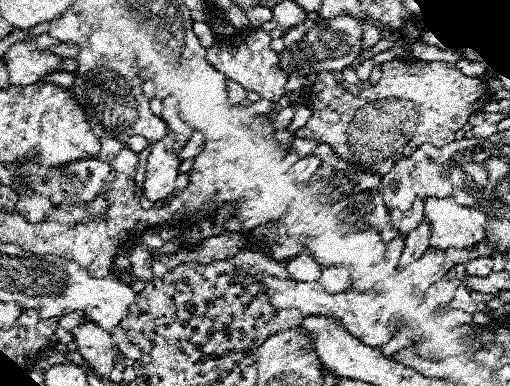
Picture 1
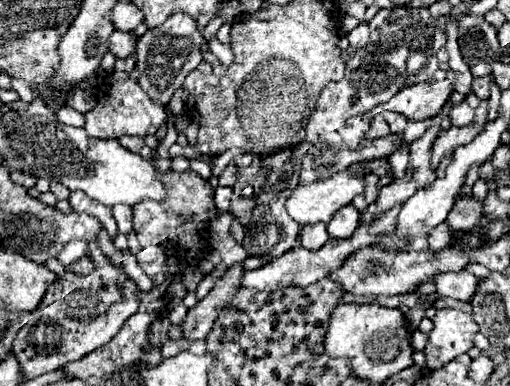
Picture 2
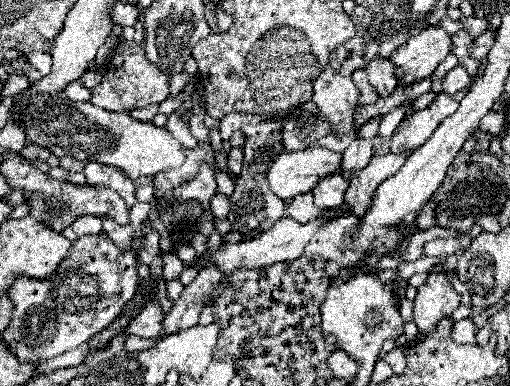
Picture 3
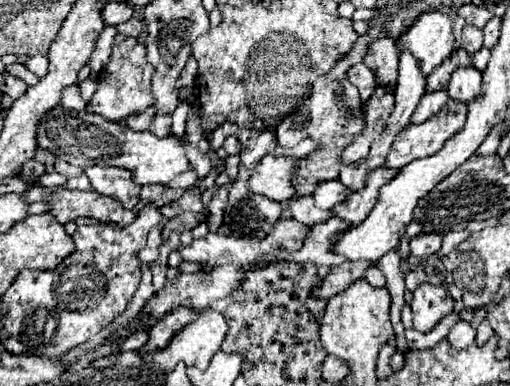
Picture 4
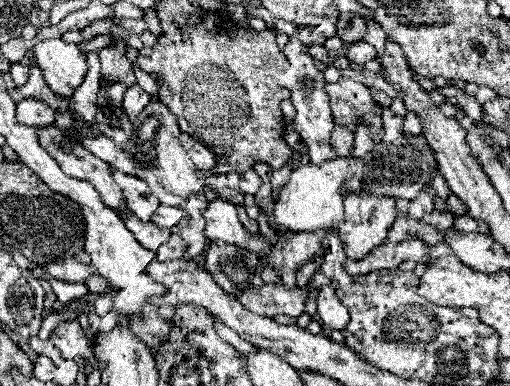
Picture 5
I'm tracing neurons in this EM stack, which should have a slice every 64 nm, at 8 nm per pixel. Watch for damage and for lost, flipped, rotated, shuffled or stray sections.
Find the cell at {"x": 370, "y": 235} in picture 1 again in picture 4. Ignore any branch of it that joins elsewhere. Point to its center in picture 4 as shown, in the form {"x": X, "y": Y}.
{"x": 271, "y": 178}

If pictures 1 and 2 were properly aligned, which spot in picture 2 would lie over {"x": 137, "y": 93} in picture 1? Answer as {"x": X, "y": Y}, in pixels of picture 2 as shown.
{"x": 45, "y": 210}

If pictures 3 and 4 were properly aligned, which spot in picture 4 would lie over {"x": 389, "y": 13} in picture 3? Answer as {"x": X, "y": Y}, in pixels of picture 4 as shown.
{"x": 390, "y": 12}

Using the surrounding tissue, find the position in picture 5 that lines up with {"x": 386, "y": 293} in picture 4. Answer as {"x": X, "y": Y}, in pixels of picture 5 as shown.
{"x": 94, "y": 342}

